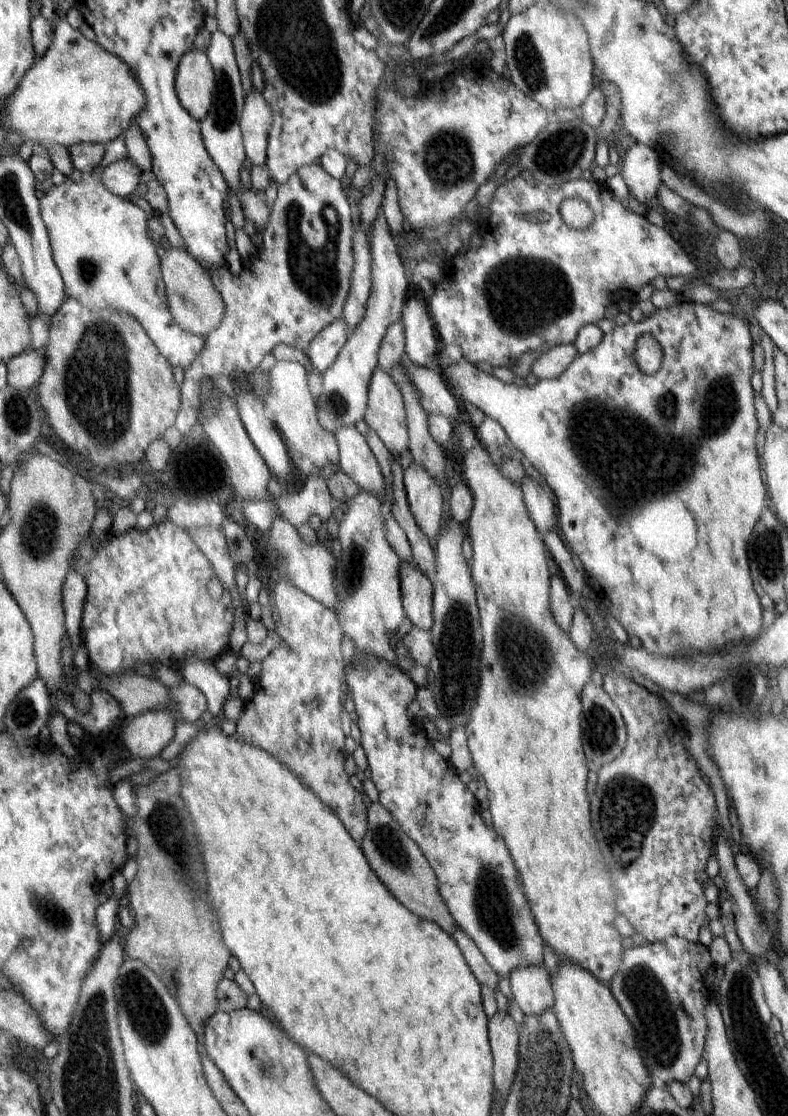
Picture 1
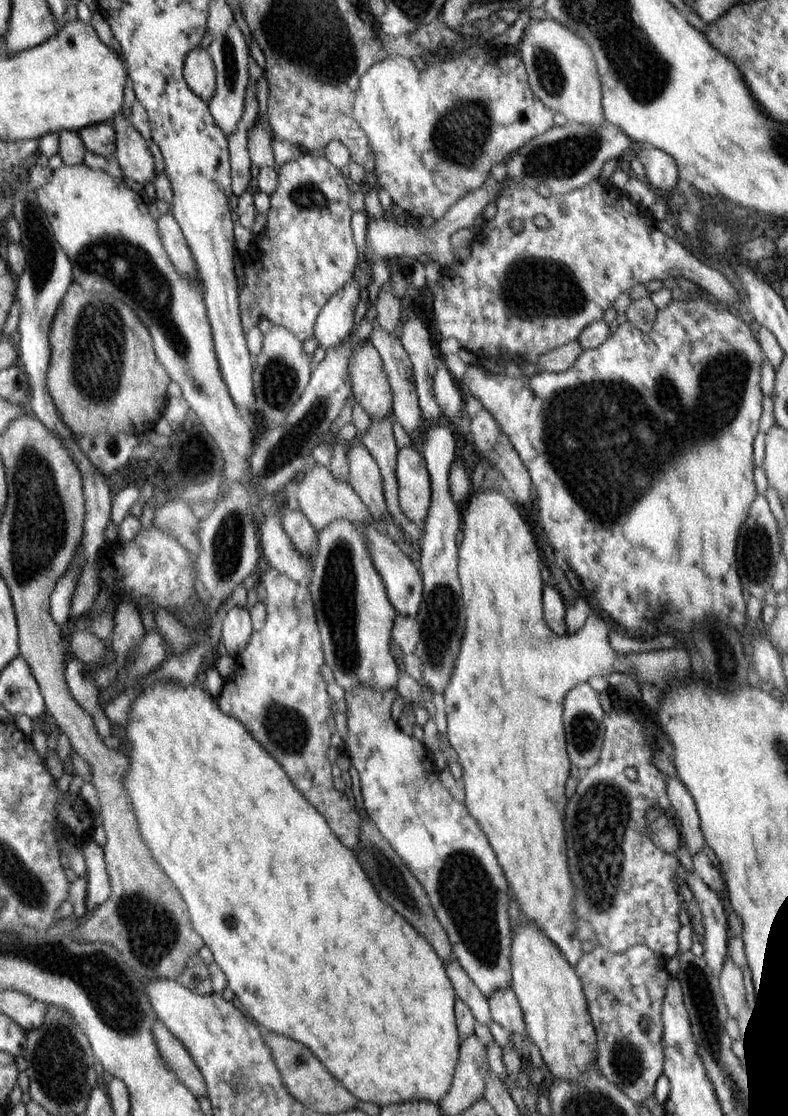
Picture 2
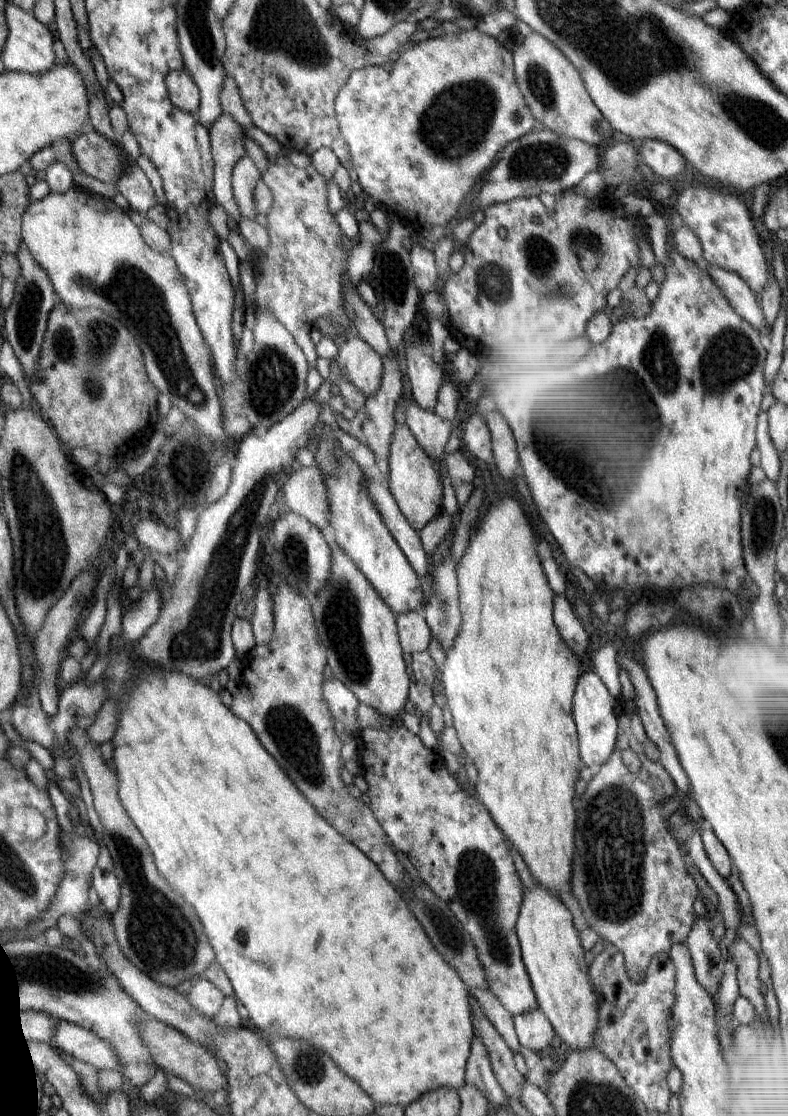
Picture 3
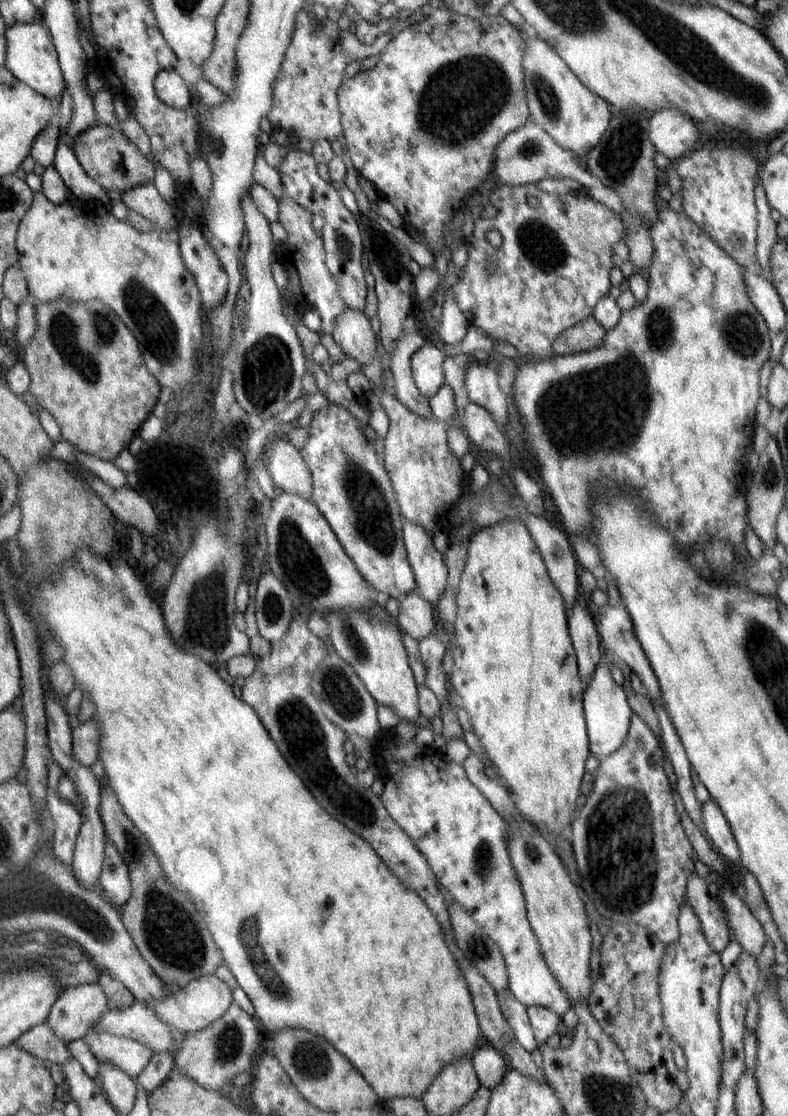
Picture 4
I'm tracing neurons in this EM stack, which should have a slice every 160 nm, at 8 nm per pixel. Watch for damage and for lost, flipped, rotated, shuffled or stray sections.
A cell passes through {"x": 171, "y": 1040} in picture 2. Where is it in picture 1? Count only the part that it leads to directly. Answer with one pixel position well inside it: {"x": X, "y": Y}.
{"x": 233, "y": 1106}

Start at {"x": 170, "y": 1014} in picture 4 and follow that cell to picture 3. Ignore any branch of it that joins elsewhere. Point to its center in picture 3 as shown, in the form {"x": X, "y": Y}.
{"x": 205, "y": 998}

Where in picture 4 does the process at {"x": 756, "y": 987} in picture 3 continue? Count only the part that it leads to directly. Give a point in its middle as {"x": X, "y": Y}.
{"x": 745, "y": 930}

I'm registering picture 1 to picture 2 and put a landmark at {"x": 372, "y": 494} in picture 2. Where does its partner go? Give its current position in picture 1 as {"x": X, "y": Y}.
{"x": 376, "y": 501}

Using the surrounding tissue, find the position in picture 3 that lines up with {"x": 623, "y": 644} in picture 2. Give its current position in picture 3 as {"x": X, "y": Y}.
{"x": 633, "y": 641}

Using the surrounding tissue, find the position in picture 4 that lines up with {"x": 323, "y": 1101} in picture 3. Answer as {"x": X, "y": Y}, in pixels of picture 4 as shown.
{"x": 341, "y": 1095}

